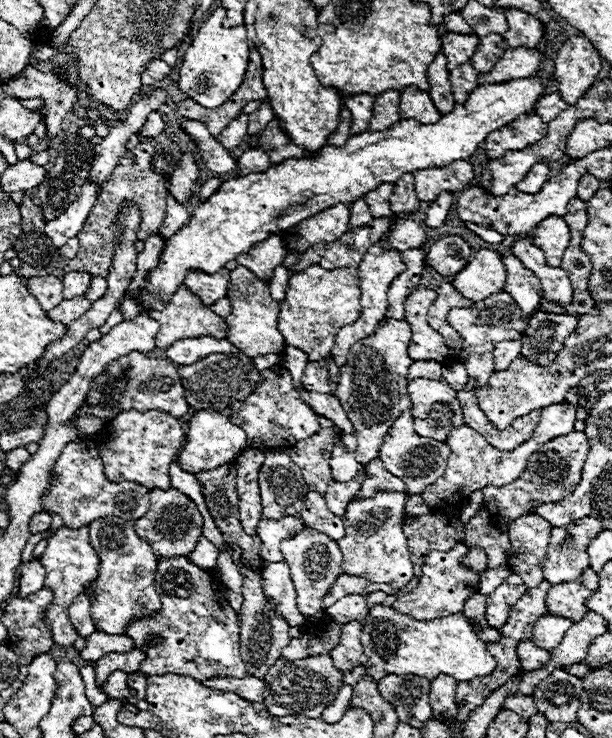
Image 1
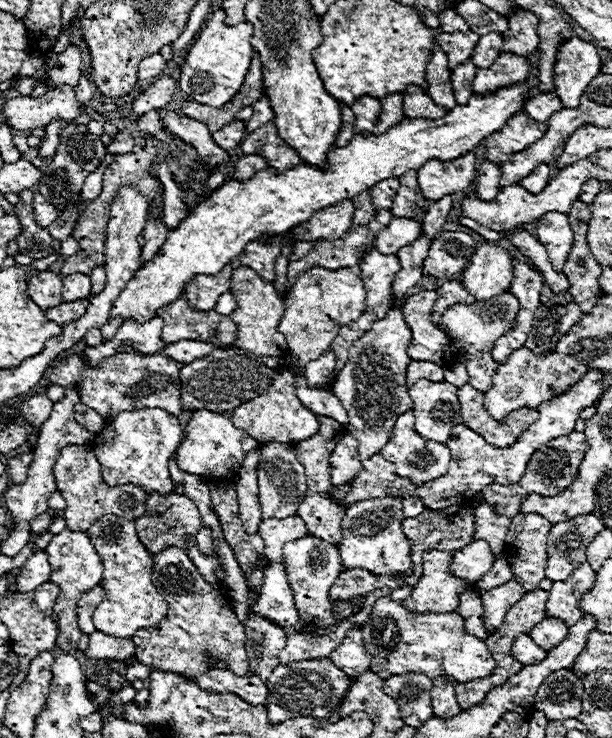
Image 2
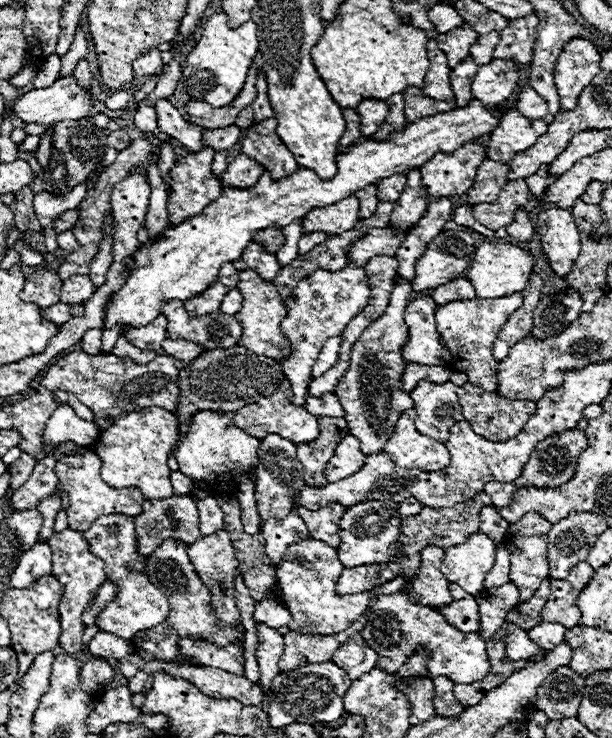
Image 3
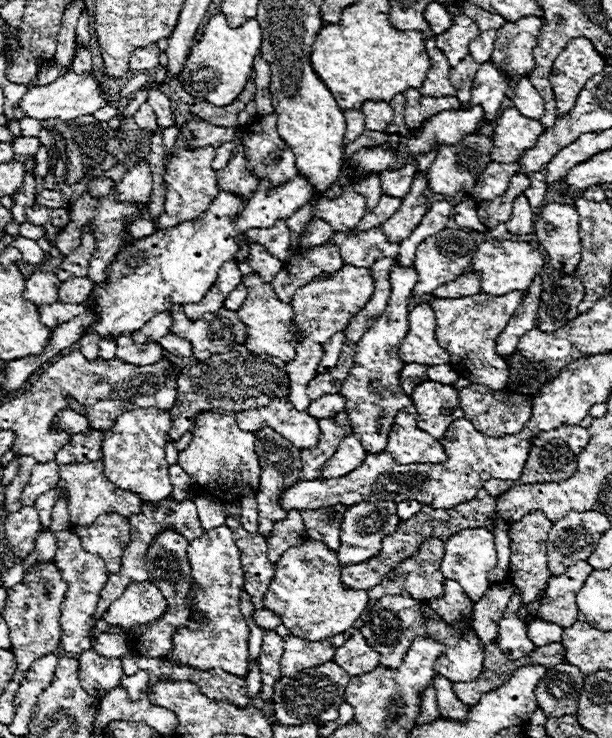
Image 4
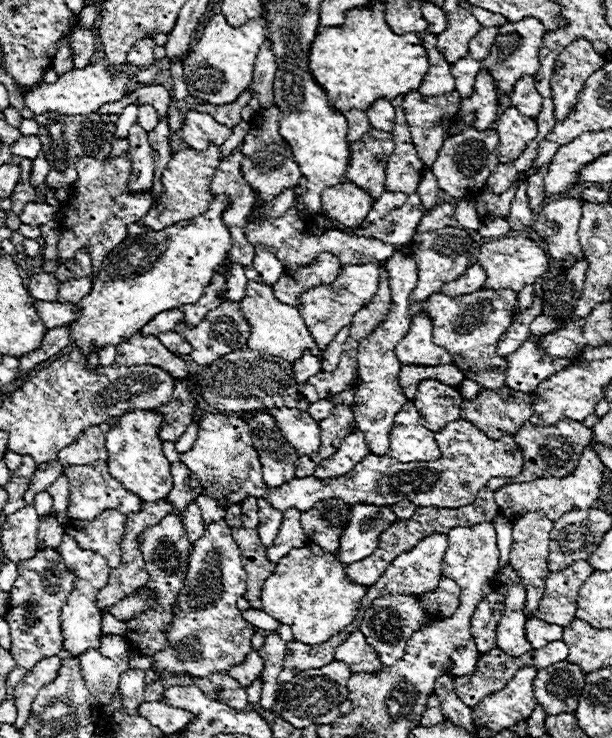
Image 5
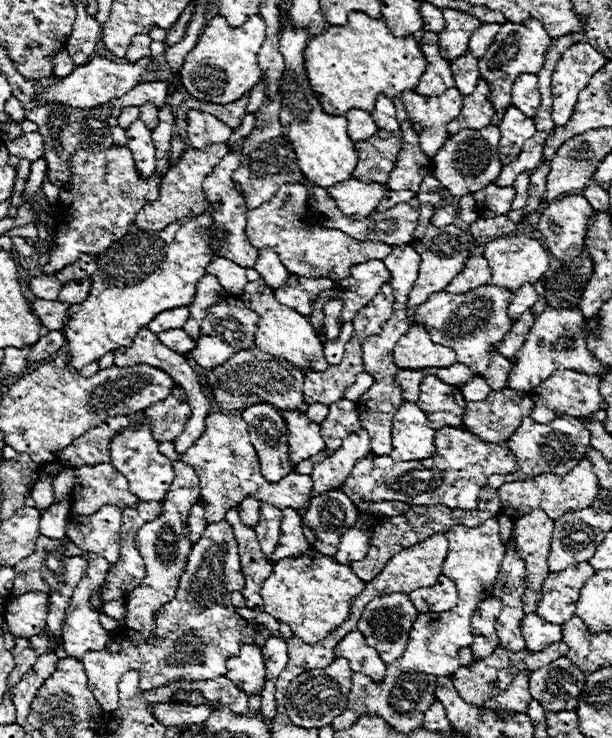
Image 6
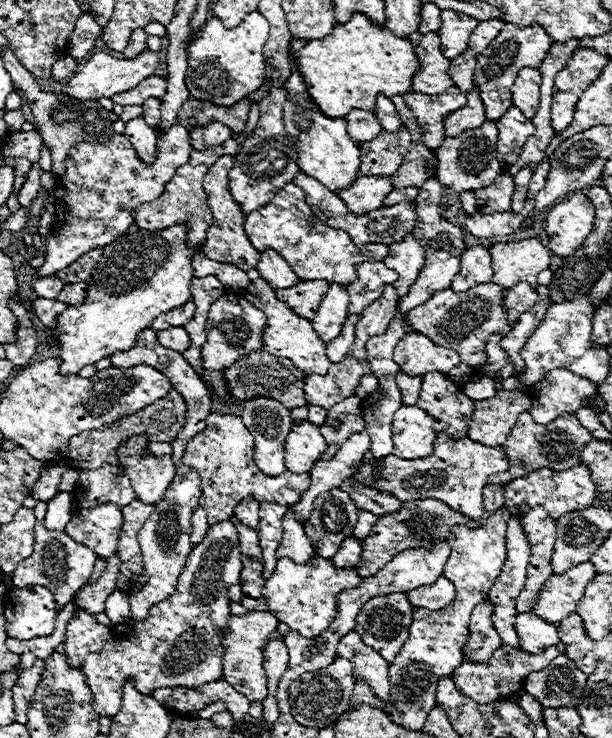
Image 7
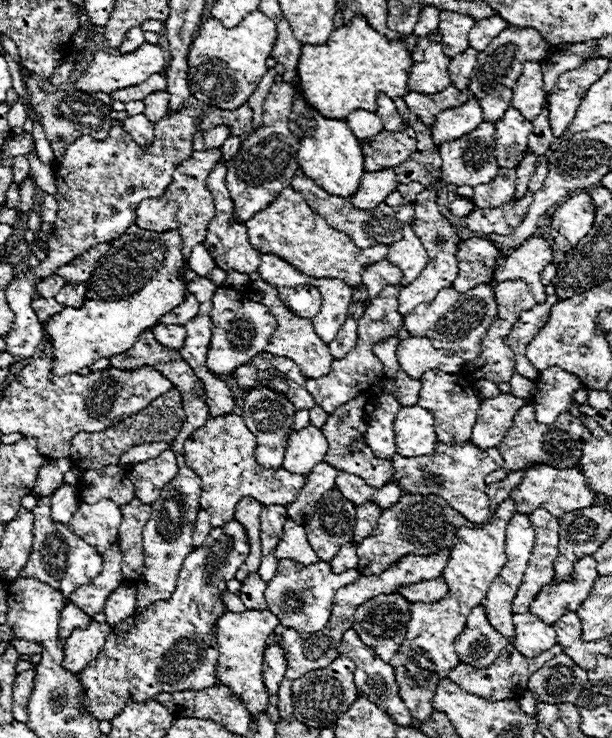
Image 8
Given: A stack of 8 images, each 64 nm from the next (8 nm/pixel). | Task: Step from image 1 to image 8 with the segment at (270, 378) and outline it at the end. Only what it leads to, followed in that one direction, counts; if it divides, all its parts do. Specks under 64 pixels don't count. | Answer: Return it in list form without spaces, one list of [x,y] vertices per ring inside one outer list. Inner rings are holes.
[[[308,426],[298,432],[292,432],[284,454],[284,468],[290,472],[308,474],[318,462],[324,460],[326,450],[328,440],[320,428]]]

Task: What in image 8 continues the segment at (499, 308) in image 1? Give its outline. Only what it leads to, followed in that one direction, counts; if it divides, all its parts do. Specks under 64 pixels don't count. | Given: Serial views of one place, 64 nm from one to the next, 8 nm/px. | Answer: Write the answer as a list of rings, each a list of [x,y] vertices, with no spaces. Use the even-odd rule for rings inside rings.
[[[480,284],[478,288],[472,288],[468,292],[446,288],[446,292],[438,294],[438,300],[434,300],[434,304],[420,304],[418,308],[414,308],[414,312],[410,312],[410,316],[404,316],[404,328],[410,332],[410,336],[428,336],[430,340],[438,340],[440,348],[454,350],[468,362],[478,356],[480,340],[496,314],[498,306],[490,284]]]

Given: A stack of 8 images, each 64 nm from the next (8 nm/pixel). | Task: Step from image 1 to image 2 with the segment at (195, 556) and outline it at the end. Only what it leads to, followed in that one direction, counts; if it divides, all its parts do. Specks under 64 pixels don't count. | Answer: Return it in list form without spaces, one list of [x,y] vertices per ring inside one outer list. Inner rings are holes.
[[[202,526],[198,532],[198,546],[202,552],[212,552],[212,540],[210,540],[210,528]]]

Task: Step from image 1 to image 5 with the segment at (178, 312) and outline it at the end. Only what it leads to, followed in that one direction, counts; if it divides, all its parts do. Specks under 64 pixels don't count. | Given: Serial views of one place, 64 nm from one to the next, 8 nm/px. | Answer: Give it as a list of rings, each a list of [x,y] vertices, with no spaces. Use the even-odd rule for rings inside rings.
[[[224,300],[222,306],[218,306],[218,308],[214,308],[214,310],[210,310],[206,314],[206,320],[202,320],[202,324],[198,328],[184,328],[182,326],[176,332],[180,332],[194,346],[190,358],[196,364],[200,364],[200,366],[210,366],[212,362],[216,362],[218,358],[226,356],[228,352],[234,352],[238,348],[244,348],[246,342],[248,342],[248,338],[250,338],[252,328],[250,328],[248,320],[244,318],[244,314],[240,312],[240,302]]]

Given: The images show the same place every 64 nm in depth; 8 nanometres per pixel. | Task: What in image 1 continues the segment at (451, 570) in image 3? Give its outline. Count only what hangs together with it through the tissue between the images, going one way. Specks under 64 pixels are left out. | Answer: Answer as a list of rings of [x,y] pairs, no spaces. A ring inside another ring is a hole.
[[[474,546],[474,548],[468,548],[468,554],[462,558],[462,566],[464,568],[470,568],[470,570],[474,570],[476,574],[482,574],[482,572],[486,572],[486,566],[488,564],[488,558],[486,558],[486,552],[482,550],[482,548],[478,548],[478,546]]]

